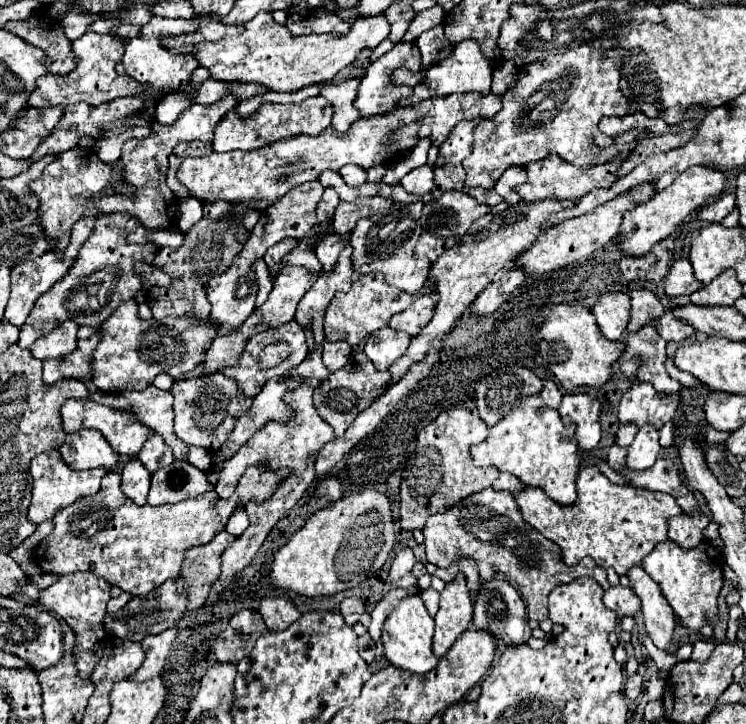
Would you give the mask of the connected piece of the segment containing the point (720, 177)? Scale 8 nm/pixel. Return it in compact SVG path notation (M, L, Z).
M691 166L691 170L679 174L679 178L675 178L675 182L671 186L657 192L649 202L635 206L633 210L629 210L623 216L619 248L631 256L647 254L655 242L669 236L677 228L677 224L681 224L683 218L689 216L693 210L697 210L705 202L717 198L723 192L723 188L725 188L725 174L723 172L711 170L707 166Z

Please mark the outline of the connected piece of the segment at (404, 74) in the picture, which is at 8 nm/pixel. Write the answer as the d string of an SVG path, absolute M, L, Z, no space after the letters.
M399 68L399 70L393 72L393 82L395 82L395 84L409 84L409 86L415 86L415 84L419 84L421 80L423 80L423 72L421 72L419 76L411 74L411 72L405 70L405 68Z

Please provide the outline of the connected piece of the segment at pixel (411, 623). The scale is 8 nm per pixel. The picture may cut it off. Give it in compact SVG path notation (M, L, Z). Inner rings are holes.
M415 592L411 596L405 596L387 616L381 632L381 642L385 648L385 658L403 670L417 672L417 674L427 674L431 668L437 666L437 658L431 652L431 638L433 638L433 618L429 616L421 594Z

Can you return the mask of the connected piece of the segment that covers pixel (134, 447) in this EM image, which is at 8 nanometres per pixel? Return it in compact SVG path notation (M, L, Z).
M79 398L79 400L67 400L61 408L61 418L63 418L63 428L65 432L75 432L79 428L95 428L103 434L103 438L109 442L109 446L117 452L117 454L131 454L135 456L143 442L147 440L149 428L143 426L141 422L135 420L133 414L123 412L123 410L115 410L115 408L107 408L103 404L97 404L89 398Z

